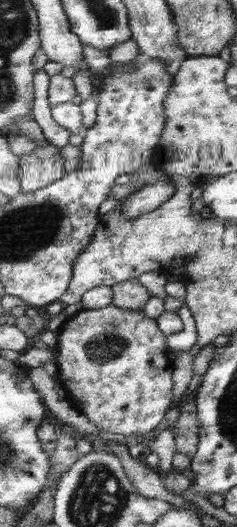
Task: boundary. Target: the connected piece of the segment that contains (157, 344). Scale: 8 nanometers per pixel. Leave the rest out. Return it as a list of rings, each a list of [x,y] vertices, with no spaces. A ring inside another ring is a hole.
[[[113,303],[102,309],[84,310],[69,318],[59,336],[61,377],[68,400],[102,432],[124,437],[145,436],[158,428],[174,405],[174,359],[168,357],[168,339],[159,323],[144,310],[125,310]]]

